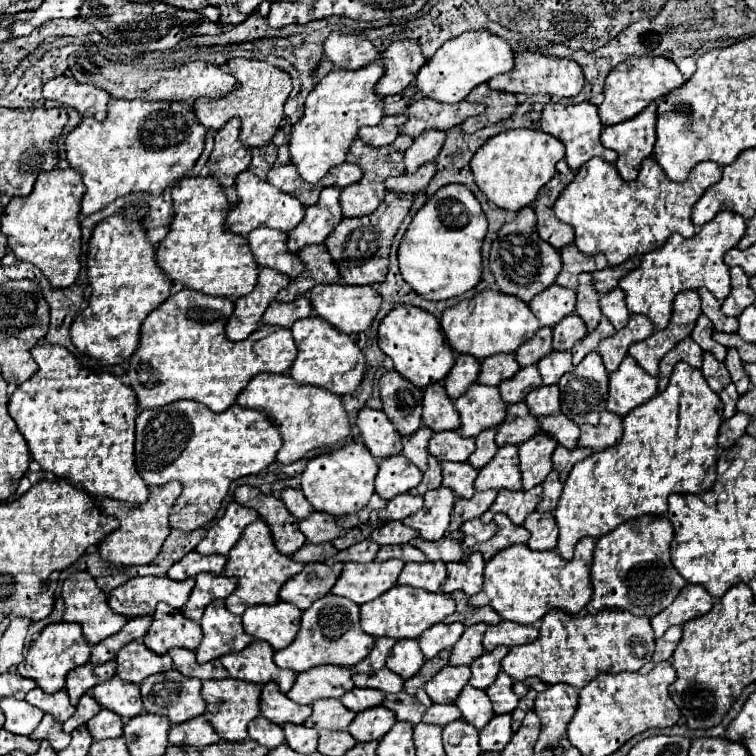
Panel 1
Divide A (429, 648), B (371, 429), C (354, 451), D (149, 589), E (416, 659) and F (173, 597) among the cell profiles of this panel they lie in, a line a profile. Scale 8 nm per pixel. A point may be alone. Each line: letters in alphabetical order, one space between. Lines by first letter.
A
B
C
D F
E

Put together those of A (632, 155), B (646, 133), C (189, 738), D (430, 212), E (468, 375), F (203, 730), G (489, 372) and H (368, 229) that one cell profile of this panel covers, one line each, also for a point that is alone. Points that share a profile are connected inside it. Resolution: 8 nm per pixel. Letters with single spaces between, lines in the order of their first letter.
A B
C F
D
E
G
H

